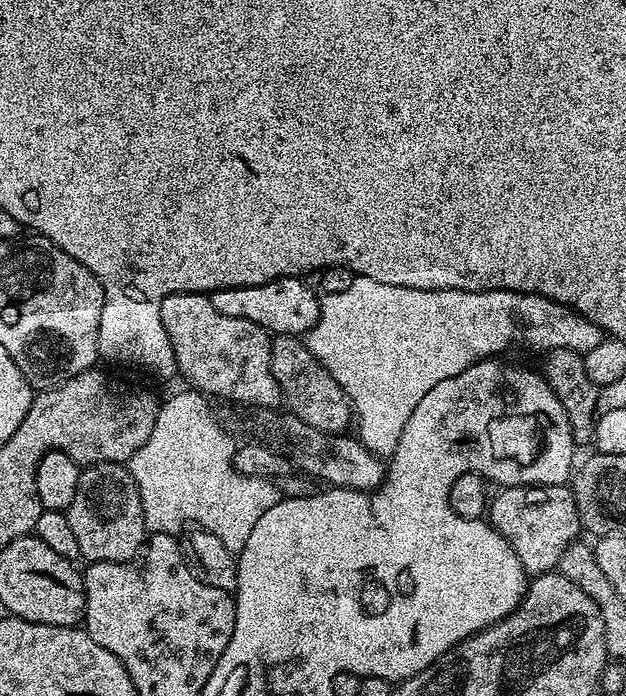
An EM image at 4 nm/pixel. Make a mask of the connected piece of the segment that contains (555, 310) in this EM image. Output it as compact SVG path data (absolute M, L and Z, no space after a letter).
M352 290L321 297L319 320L305 335L305 344L343 389L353 408L355 427L360 427L358 438L376 456L391 457L398 446L398 438L402 438L402 430L406 430L406 422L410 422L410 414L414 414L414 406L422 402L428 391L434 390L438 382L446 382L446 378L462 374L462 370L474 366L480 360L499 357L499 352L516 348L519 344L533 348L539 354L554 350L574 350L583 354L594 350L594 346L598 346L602 339L599 326L590 322L590 318L566 304L537 296L535 292L448 290L446 296L448 302L440 304L444 306L444 312L438 308L436 316L432 314L434 310L430 310L420 318L398 318L398 322L408 324L395 324L396 318L386 312L376 312L372 306L362 308L360 304L354 304Z

